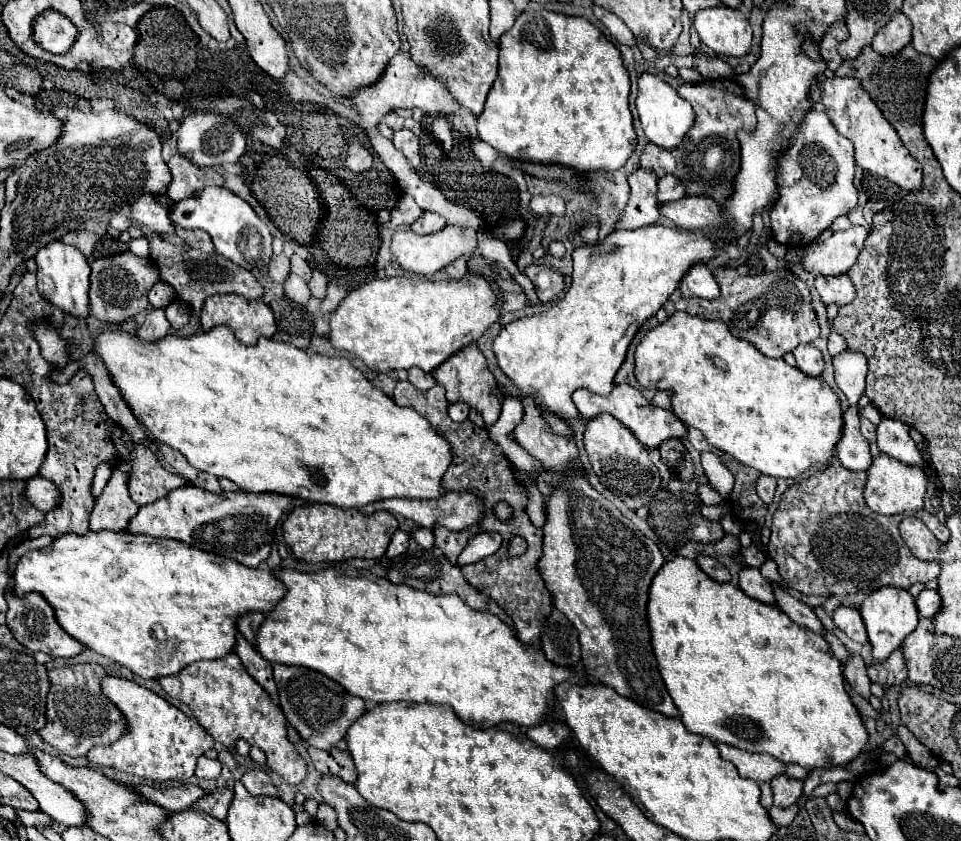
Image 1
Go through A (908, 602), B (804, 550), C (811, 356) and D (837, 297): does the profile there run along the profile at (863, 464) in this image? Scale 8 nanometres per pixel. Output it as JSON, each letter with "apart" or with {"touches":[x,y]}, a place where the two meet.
{"A":"apart","B":{"touches":[849,468]},"C":"apart","D":"apart"}

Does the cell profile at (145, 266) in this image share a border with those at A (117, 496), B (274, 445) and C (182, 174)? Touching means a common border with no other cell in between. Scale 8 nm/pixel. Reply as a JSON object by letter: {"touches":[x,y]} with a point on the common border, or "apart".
{"A":"apart","B":{"touches":[113,326]},"C":"apart"}

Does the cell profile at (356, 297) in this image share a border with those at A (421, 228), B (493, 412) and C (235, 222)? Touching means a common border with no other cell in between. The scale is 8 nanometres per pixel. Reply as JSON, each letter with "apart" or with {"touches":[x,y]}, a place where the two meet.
{"A":"apart","B":{"touches":[452,354]},"C":"apart"}

